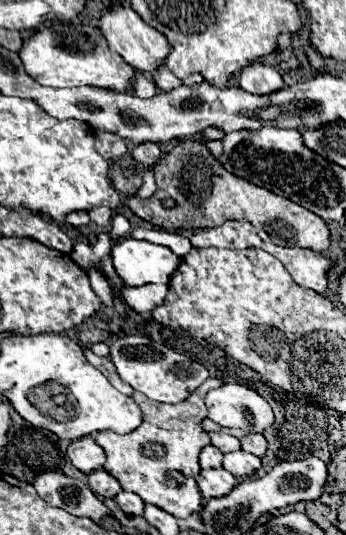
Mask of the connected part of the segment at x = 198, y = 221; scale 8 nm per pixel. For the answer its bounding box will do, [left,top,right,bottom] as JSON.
[130,140,330,252]

